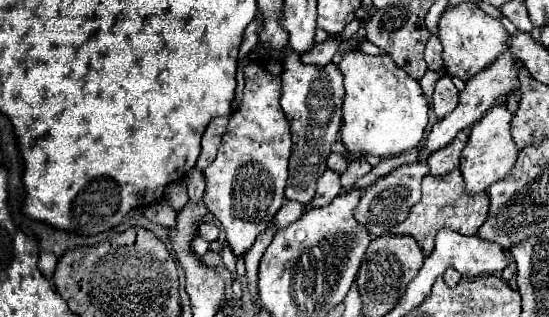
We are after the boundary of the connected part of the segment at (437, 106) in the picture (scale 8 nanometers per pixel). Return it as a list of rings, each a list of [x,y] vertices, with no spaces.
[[[446,75],[436,83],[436,89],[432,95],[432,109],[438,119],[444,119],[456,105],[458,105],[458,89],[454,87],[452,77]]]

